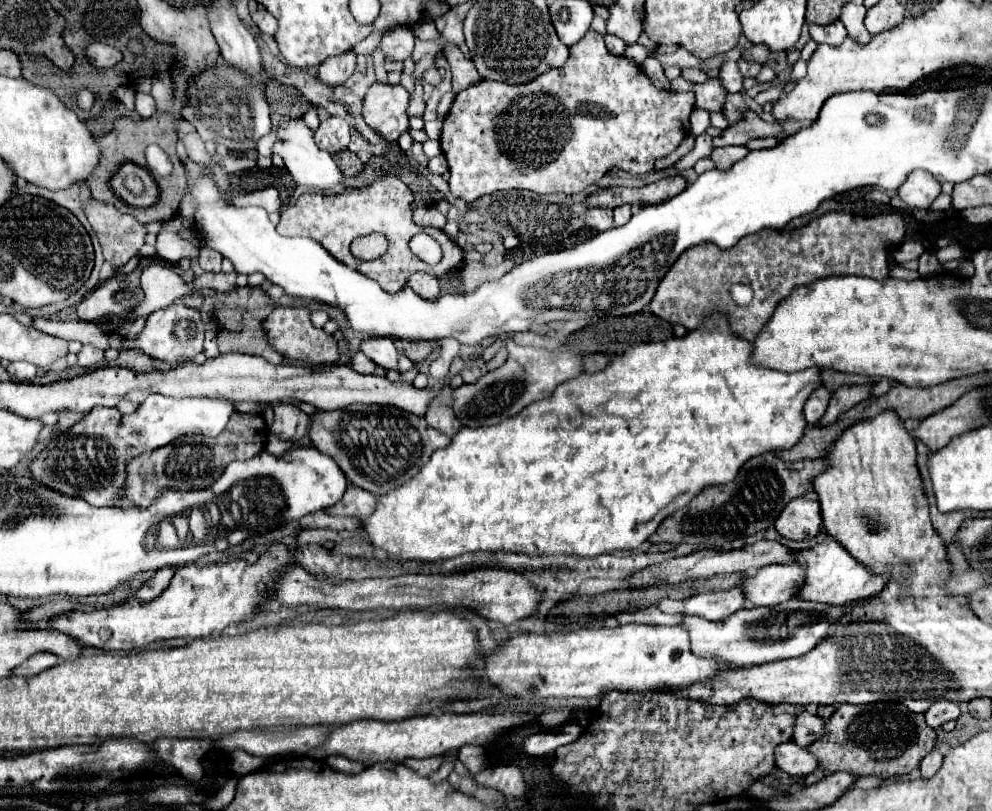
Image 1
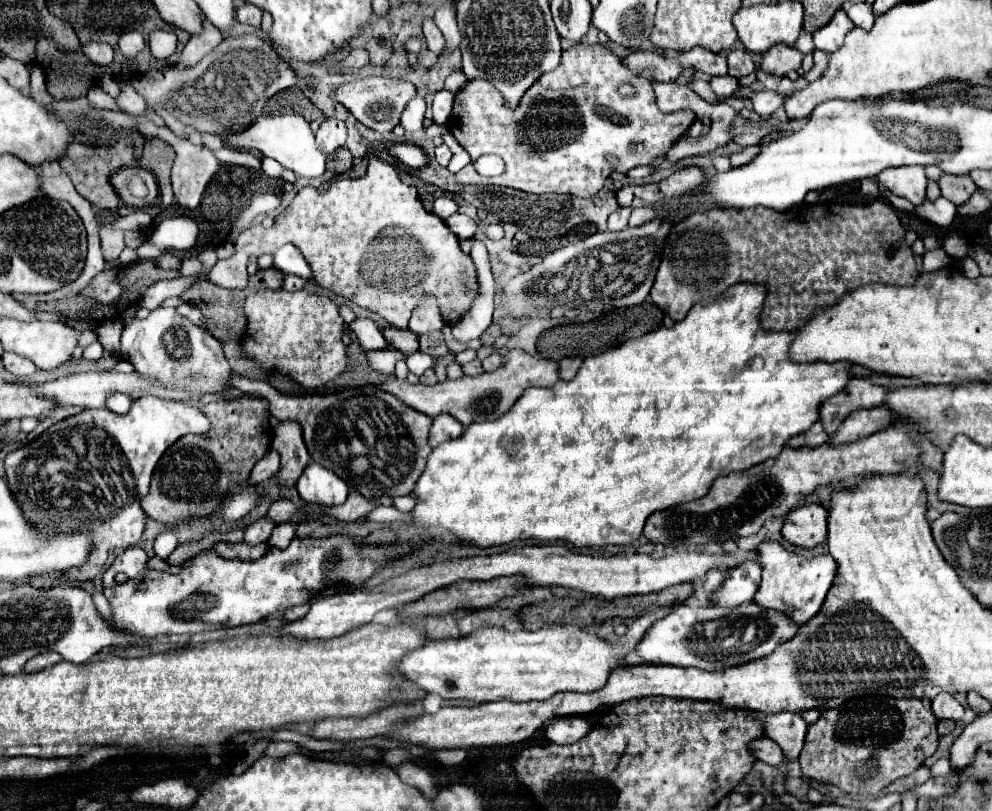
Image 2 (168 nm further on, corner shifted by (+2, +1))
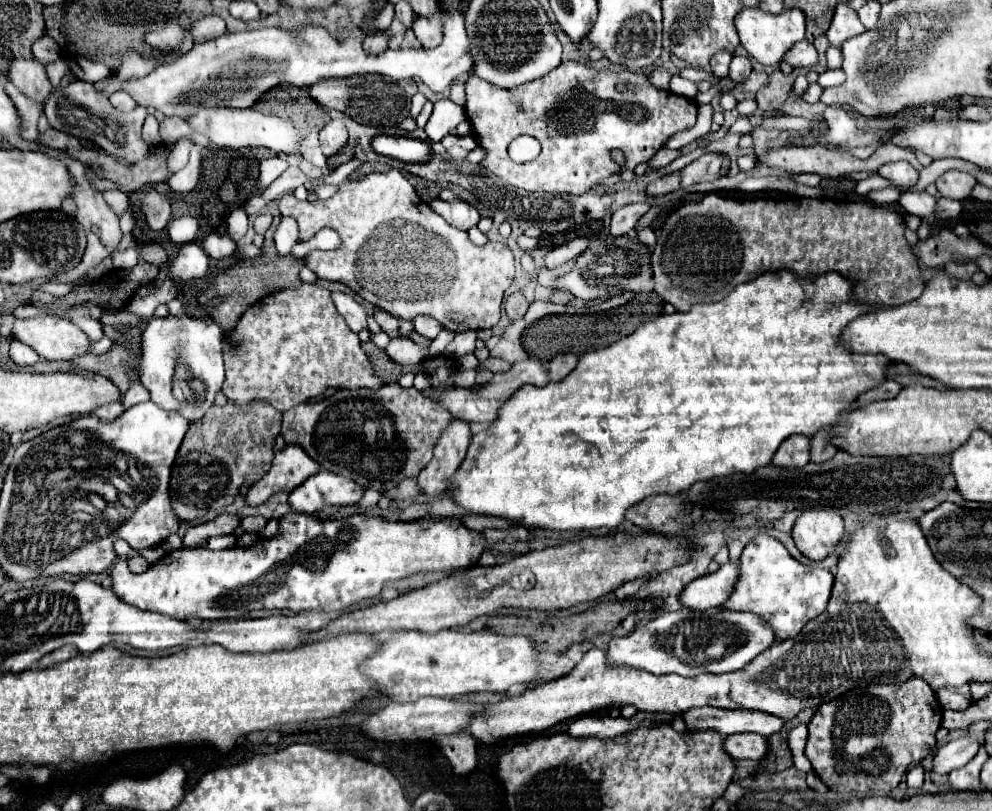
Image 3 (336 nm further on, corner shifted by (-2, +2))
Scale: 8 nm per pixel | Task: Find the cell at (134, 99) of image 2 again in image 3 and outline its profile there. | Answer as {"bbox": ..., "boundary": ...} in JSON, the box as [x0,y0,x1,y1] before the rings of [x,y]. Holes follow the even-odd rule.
{"bbox":[109,92,137,112],"boundary":[[[113,92],[111,96],[109,96],[109,100],[111,100],[111,104],[119,110],[119,112],[131,112],[137,104],[135,104],[135,100],[131,98],[131,96],[127,96],[125,92]]]}

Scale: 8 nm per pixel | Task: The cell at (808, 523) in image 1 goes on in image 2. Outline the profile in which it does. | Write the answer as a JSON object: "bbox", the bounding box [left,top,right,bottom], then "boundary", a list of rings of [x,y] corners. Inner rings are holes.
{"bbox":[781,505,827,547],"boundary":[[[801,505],[785,515],[781,535],[797,547],[815,547],[827,539],[827,511],[821,505]]]}

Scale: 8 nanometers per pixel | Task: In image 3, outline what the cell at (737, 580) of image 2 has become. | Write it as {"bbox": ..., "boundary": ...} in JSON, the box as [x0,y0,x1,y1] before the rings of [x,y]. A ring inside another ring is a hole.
{"bbox":[679,562,739,610],"boundary":[[[727,562],[717,572],[705,574],[689,582],[679,594],[679,602],[691,610],[719,608],[733,592],[737,578],[739,578],[739,566]]]}

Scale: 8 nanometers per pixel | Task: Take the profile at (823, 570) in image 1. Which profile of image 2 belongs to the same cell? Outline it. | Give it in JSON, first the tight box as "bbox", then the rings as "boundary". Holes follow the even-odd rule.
{"bbox":[755,541,837,625],"boundary":[[[765,541],[757,547],[757,551],[759,551],[759,563],[763,565],[763,581],[755,595],[755,603],[767,609],[783,611],[791,615],[791,619],[795,619],[795,623],[799,625],[815,617],[823,607],[823,601],[837,577],[835,559],[829,553],[803,557],[799,553],[787,551],[777,541]]]}

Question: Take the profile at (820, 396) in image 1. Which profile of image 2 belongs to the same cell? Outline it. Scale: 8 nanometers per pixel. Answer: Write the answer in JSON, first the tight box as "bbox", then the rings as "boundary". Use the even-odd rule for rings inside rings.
{"bbox":[819,379,885,435],"boundary":[[[851,379],[847,387],[835,395],[831,395],[827,401],[819,407],[819,419],[823,421],[829,435],[837,431],[837,425],[857,407],[875,407],[875,403],[885,401],[885,389],[879,385],[873,385],[865,379]]]}

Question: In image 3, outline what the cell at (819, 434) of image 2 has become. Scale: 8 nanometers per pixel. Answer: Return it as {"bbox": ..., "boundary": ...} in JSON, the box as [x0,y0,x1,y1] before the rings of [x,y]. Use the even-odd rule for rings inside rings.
{"bbox":[771,436,809,466],"boundary":[[[791,436],[787,438],[775,456],[771,458],[777,466],[803,466],[809,462],[809,438],[807,436]]]}

